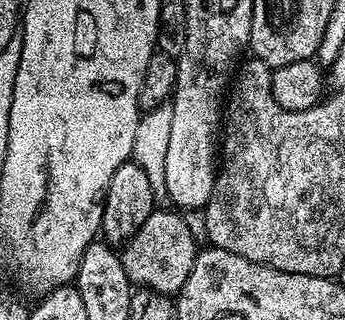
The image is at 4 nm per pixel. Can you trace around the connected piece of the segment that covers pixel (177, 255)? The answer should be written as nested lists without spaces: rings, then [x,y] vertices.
[[[155,209],[148,221],[144,221],[138,232],[124,244],[120,254],[124,273],[128,273],[131,284],[174,297],[184,281],[188,281],[188,273],[192,273],[194,258],[200,247],[194,244],[197,243],[196,236],[190,232],[189,222],[185,218],[181,219],[177,210],[169,210]]]

